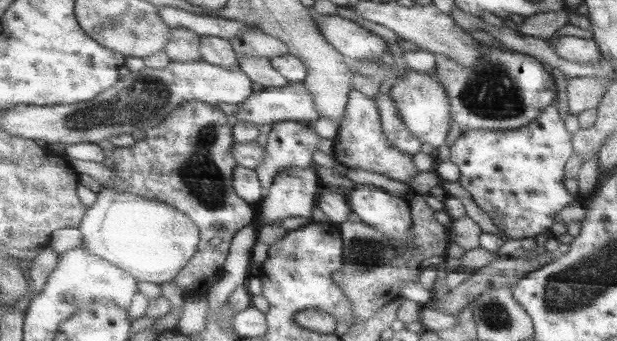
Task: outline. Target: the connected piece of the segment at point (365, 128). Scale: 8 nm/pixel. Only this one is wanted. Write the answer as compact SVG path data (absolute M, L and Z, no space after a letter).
M352 89L345 119L341 121L333 141L335 158L349 168L358 167L372 171L407 185L409 185L409 179L419 173L411 157L397 151L397 147L387 139L376 99L371 99L355 89Z

